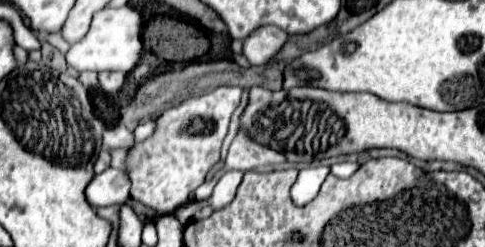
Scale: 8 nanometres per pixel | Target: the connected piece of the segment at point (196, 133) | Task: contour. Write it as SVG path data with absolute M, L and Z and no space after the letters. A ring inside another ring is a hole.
M219 86L213 92L191 96L163 112L157 118L157 132L145 142L137 142L129 152L127 172L131 178L131 198L161 214L173 212L179 204L187 202L191 192L205 182L207 172L219 162L221 142L241 102L241 94L243 90L239 86Z

